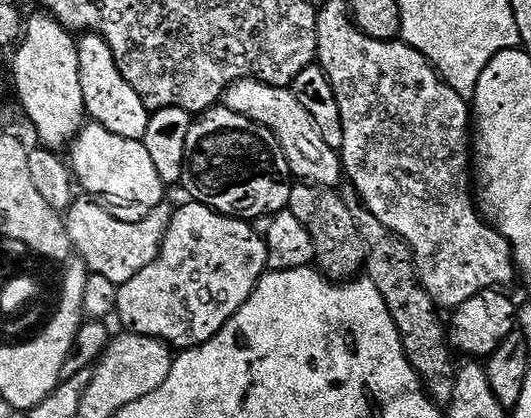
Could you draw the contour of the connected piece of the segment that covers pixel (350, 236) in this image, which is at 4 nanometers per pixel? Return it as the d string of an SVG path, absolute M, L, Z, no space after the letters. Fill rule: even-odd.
M304 182L294 183L287 209L311 234L315 267L322 276L337 282L345 282L356 277L365 267L365 243L351 218L351 210L341 201L340 191L320 188Z

